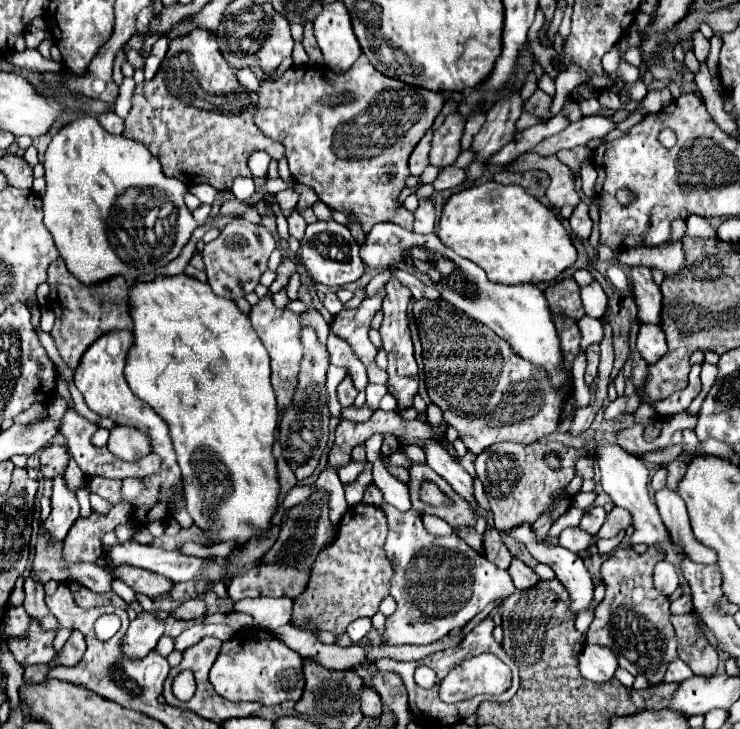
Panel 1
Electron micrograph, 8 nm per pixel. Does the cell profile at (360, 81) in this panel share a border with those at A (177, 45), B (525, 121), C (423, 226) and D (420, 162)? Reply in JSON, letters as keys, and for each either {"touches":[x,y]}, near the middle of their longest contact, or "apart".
{"A":{"touches":[262,131]},"B":"apart","C":{"touches":[414,221]},"D":{"touches":[413,149]}}

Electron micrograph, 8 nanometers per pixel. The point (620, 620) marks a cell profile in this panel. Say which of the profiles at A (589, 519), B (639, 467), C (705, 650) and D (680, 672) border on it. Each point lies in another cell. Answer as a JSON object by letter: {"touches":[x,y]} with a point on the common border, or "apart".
{"A":"apart","B":{"touches":[657,550]},"C":{"touches":[675,635]},"D":{"touches":[666,668]}}

